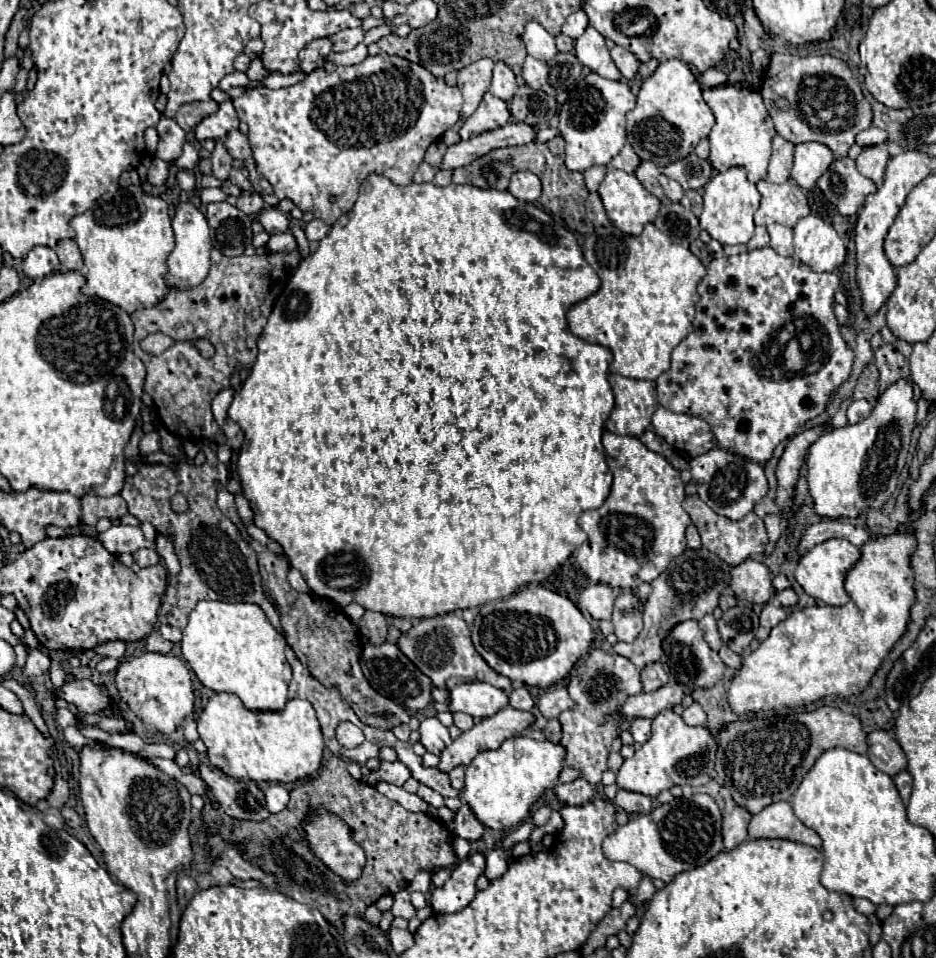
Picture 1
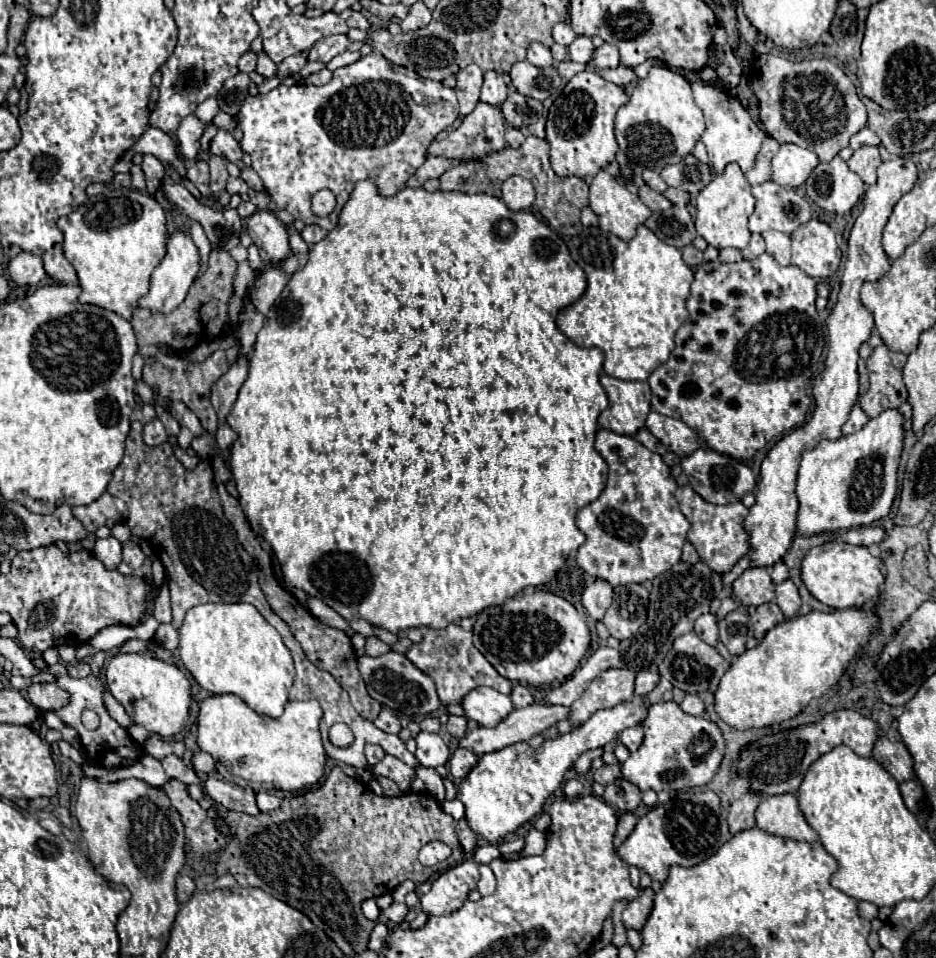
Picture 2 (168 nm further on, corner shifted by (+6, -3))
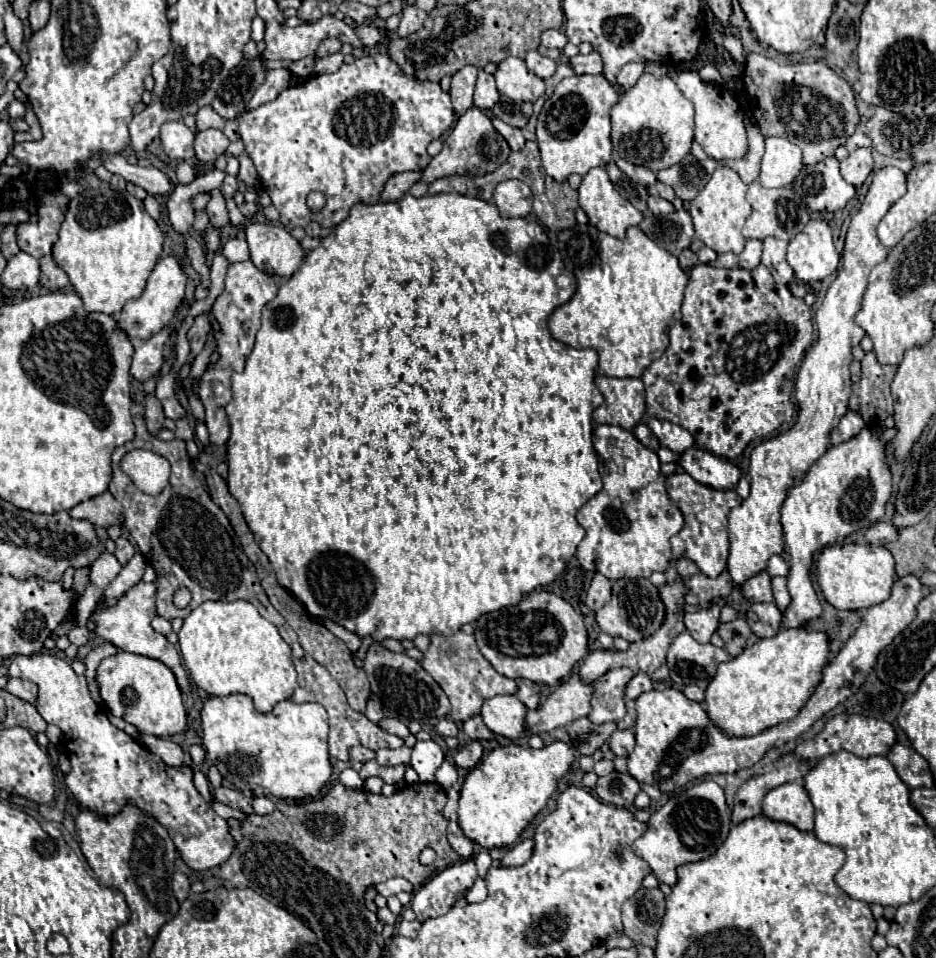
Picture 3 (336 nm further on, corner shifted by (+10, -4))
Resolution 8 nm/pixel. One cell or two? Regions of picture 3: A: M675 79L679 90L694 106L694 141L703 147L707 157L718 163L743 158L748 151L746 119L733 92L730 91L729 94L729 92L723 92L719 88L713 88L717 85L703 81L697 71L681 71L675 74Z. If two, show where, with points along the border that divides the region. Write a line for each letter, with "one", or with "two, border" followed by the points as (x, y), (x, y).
A: one

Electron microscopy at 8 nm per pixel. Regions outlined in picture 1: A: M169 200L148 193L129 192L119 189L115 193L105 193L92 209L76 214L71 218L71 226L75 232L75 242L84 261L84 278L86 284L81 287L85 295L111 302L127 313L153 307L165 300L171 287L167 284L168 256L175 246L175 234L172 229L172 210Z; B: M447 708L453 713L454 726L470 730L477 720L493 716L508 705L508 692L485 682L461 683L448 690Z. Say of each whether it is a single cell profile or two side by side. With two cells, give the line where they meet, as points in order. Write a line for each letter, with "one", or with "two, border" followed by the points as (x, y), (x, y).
A: one
B: two, border (453, 713), (455, 711), (463, 711), (476, 720)

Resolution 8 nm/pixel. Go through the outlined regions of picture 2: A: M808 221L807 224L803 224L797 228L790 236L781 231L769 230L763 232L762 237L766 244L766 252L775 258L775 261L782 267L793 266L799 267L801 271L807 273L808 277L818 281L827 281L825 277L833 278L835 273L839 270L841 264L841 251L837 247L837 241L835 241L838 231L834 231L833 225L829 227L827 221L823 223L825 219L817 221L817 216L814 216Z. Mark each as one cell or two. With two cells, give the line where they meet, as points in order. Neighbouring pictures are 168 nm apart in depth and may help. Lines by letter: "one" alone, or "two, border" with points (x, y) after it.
A: two, border (790, 236), (791, 250), (790, 263)

